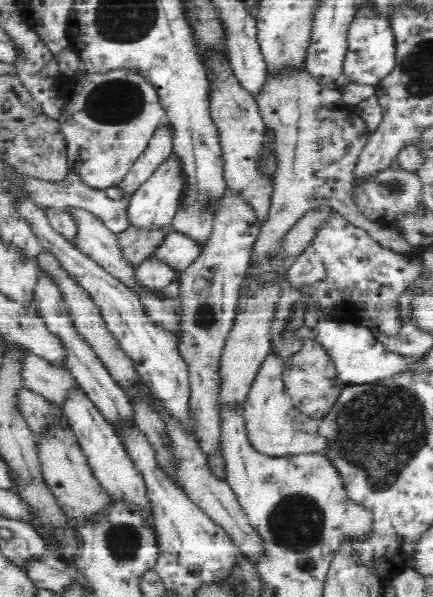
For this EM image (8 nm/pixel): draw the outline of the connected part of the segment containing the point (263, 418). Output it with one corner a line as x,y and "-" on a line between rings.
269,355
263,361
248,392
243,408
247,441
257,453
270,457
313,452
313,450
321,451
327,442
317,435
319,420
307,416
293,406
282,380
282,366
281,359

